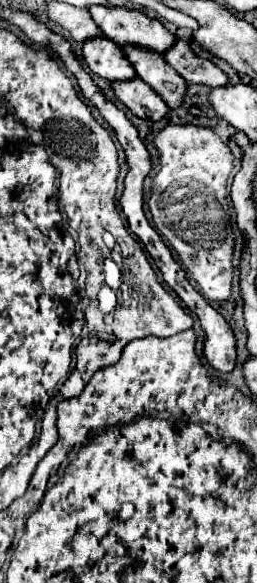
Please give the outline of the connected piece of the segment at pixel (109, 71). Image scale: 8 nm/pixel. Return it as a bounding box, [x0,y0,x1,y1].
[83,37,135,81]

